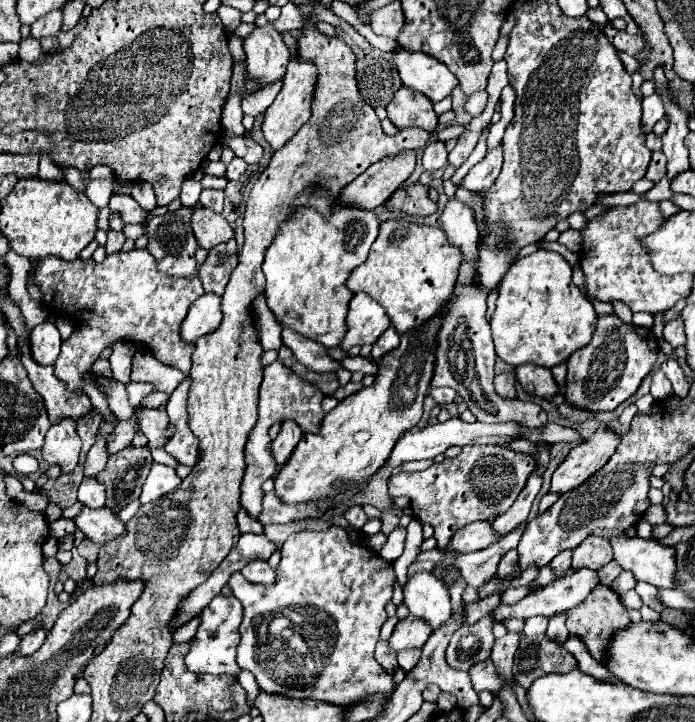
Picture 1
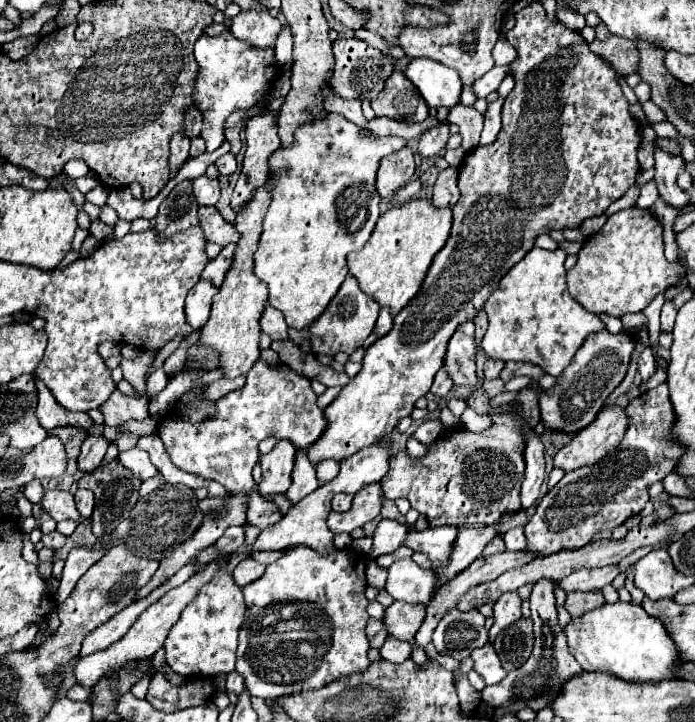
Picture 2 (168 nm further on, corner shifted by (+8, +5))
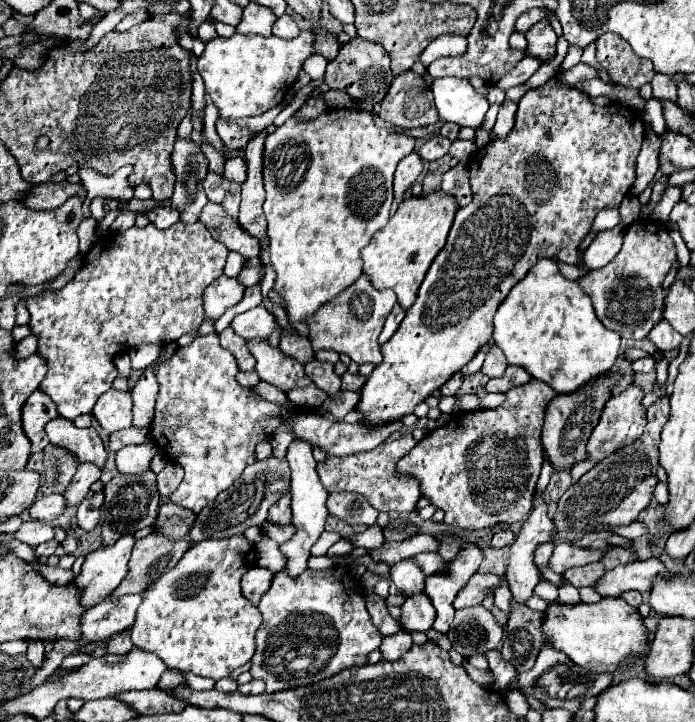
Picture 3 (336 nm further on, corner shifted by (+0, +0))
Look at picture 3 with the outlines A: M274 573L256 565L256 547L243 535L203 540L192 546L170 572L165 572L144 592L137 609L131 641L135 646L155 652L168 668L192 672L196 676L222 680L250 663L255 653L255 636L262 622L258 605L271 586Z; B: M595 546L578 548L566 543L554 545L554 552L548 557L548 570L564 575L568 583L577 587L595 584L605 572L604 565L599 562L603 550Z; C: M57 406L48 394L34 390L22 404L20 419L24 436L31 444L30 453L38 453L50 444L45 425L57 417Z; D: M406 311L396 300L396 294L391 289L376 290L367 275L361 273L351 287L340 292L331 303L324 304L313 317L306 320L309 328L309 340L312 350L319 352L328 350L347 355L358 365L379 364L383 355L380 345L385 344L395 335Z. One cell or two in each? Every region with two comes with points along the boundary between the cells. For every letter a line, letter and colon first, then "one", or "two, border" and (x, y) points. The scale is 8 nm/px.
A: two, border (256, 565), (253, 565), (240, 578), (239, 584), (241, 592), (257, 606)
B: two, border (598, 561), (592, 561), (579, 567), (571, 567), (563, 574)
C: one
D: two, border (398, 303), (388, 313), (382, 329), (376, 338), (380, 344)

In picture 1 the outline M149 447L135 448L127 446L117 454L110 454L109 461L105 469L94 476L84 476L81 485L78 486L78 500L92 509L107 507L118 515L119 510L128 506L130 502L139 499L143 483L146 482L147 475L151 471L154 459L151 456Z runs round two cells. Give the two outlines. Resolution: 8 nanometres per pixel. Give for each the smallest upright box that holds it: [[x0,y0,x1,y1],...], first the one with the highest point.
[[96,445,154,515],[78,476,106,509]]

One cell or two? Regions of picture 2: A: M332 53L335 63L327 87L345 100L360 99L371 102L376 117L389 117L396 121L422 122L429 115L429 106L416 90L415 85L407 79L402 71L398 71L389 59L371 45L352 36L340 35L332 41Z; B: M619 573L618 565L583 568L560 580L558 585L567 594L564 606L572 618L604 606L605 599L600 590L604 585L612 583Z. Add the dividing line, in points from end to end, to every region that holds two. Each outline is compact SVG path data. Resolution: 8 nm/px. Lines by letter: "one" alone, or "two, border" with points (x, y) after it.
A: two, border (395, 69), (385, 79), (383, 88), (370, 101)
B: two, border (599, 590), (572, 590), (566, 593)

